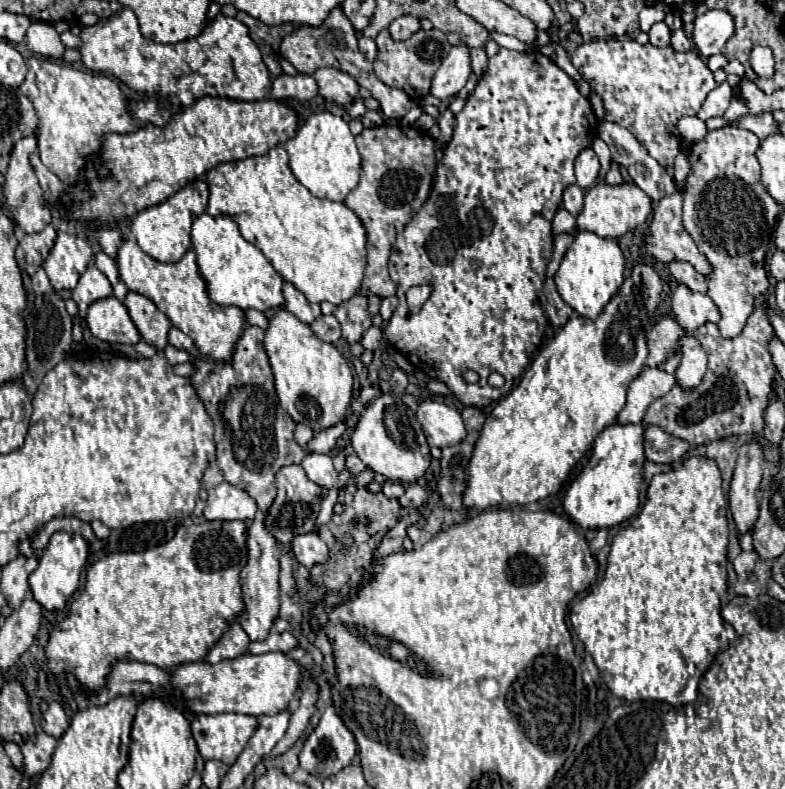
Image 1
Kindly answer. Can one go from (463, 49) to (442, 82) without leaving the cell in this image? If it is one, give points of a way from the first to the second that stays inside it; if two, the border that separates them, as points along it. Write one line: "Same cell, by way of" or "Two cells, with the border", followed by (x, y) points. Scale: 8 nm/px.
Same cell, by way of (445, 67)

